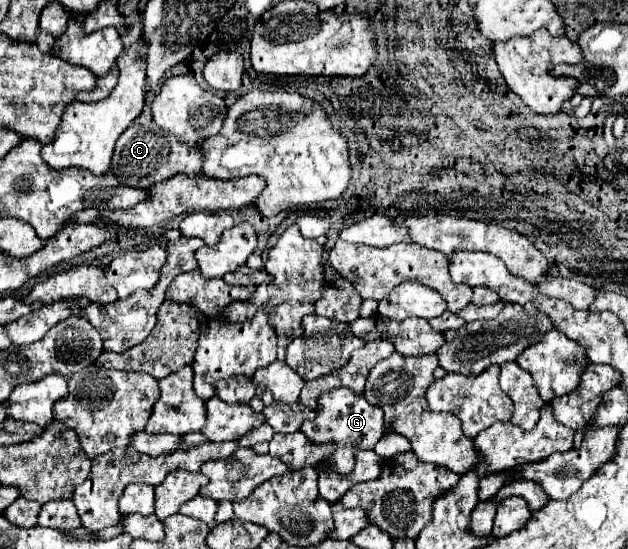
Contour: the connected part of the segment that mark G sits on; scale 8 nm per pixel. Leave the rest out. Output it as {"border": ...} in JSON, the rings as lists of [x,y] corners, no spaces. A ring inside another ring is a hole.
{"border":[[[344,387],[322,393],[320,405],[316,405],[316,419],[304,421],[300,431],[304,431],[304,435],[314,443],[334,443],[336,445],[332,455],[318,465],[316,470],[320,471],[324,464],[330,464],[332,471],[336,471],[340,475],[352,473],[354,461],[356,461],[356,451],[374,449],[376,441],[380,441],[386,435],[384,421],[382,421],[382,409],[376,405],[370,405],[364,399],[364,395],[352,393],[352,389],[344,389]]]}

